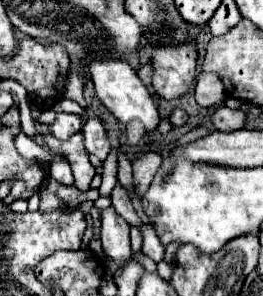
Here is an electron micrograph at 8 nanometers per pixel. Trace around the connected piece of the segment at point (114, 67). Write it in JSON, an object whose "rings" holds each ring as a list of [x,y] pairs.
{"rings":[[[93,61],[89,65],[91,71],[91,81],[95,87],[95,95],[97,99],[119,119],[119,123],[127,125],[133,119],[139,119],[147,131],[153,131],[159,123],[159,113],[157,113],[157,105],[153,103],[147,87],[143,85],[143,81],[137,77],[135,69],[127,63],[127,61]]]}

